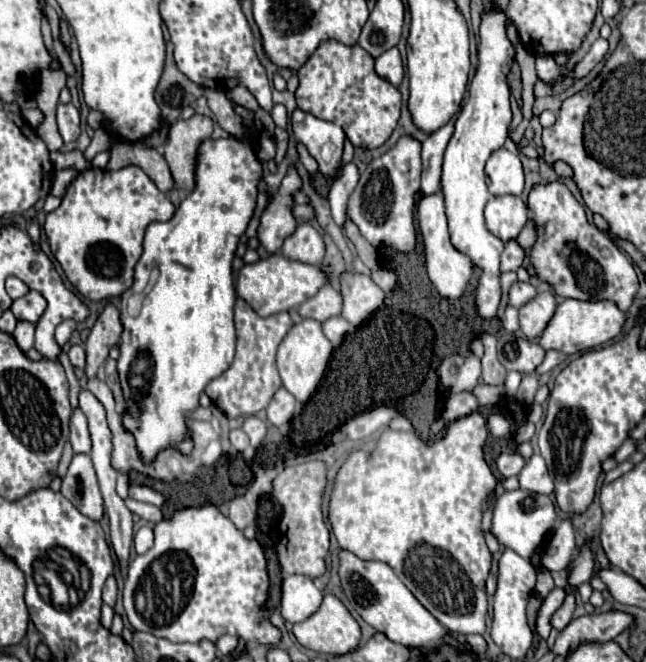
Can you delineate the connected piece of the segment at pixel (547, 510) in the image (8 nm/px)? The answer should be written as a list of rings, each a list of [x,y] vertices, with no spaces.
[[[522,489],[506,491],[494,503],[492,533],[504,547],[510,547],[524,559],[530,559],[532,553],[536,551],[536,547],[542,543],[544,535],[554,527],[554,519],[556,519],[556,509],[548,495],[522,491]]]

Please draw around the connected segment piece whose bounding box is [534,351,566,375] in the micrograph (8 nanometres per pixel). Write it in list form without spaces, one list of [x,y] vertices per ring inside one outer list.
[[[546,351],[546,357],[544,357],[544,361],[534,369],[534,375],[542,375],[542,373],[552,371],[552,369],[558,367],[560,363],[564,363],[564,359],[566,359],[564,353],[558,353],[558,351]]]

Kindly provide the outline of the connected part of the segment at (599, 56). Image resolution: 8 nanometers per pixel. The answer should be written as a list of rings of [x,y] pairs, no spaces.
[[[602,37],[596,39],[594,45],[590,47],[590,51],[586,53],[586,57],[574,67],[574,77],[576,77],[576,79],[582,79],[584,75],[588,75],[588,71],[590,71],[596,63],[600,63],[606,53],[608,53],[608,39],[602,39]]]

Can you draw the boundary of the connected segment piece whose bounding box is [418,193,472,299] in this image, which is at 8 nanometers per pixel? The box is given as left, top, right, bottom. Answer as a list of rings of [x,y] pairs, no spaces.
[[[434,193],[430,197],[422,197],[418,203],[418,225],[424,237],[424,253],[426,253],[426,269],[428,269],[428,277],[434,283],[434,287],[438,289],[438,293],[446,299],[458,299],[472,275],[472,261],[458,253],[452,243],[450,243],[450,235],[448,235],[448,223],[446,223],[446,215],[444,215],[444,199],[440,193]]]

